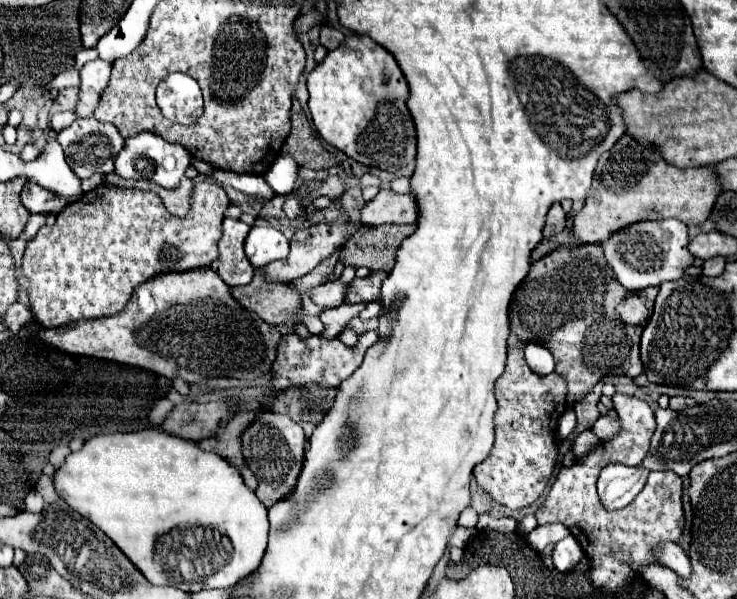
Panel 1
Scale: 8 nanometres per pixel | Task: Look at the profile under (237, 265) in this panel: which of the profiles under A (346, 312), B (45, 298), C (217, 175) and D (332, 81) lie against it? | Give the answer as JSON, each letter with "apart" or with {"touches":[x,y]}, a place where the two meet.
{"A":"apart","B":{"touches":[217,241]},"C":"apart","D":"apart"}

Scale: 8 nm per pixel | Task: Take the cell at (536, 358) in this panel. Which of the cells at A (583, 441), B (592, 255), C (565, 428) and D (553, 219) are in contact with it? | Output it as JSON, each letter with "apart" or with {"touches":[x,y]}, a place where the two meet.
{"A":"apart","B":{"touches":[546,348]},"C":"apart","D":"apart"}

